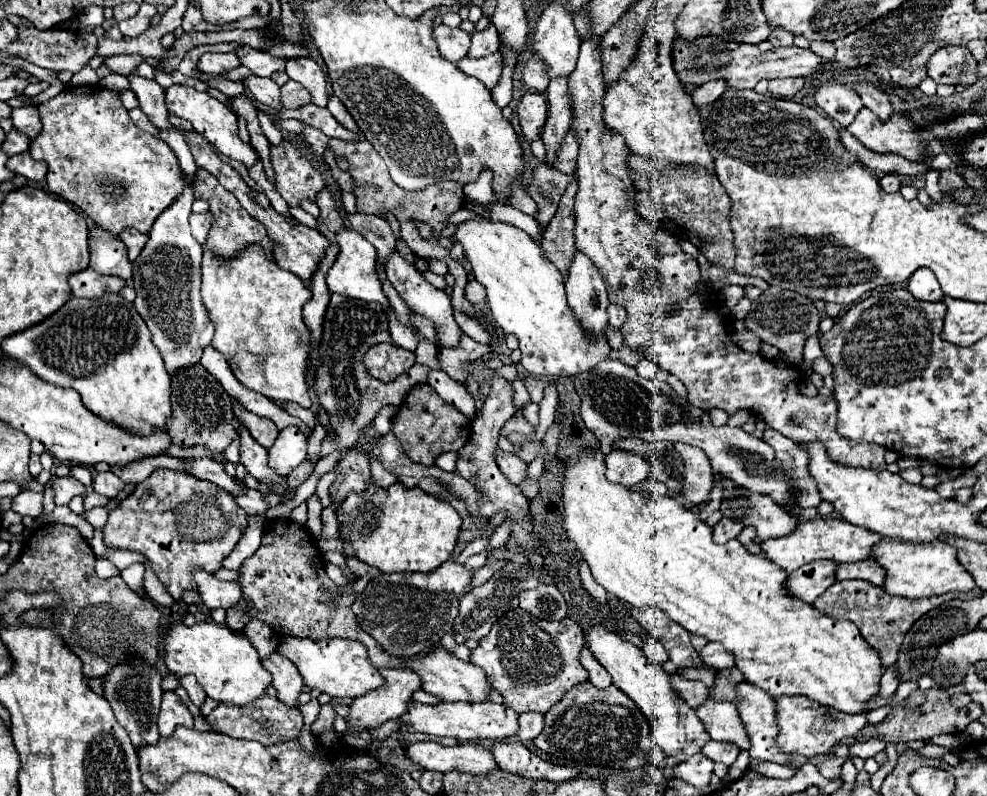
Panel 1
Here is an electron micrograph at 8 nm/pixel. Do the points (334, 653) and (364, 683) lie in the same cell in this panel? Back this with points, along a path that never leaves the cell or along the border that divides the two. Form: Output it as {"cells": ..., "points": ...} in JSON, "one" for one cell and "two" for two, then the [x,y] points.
{"cells":"one","points":[[341,676],[361,676]]}

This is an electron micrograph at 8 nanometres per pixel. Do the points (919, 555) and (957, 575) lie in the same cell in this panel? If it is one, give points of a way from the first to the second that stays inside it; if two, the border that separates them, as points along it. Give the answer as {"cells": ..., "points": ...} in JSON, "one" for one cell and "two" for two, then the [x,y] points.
{"cells":"one","points":[[952,569]]}

